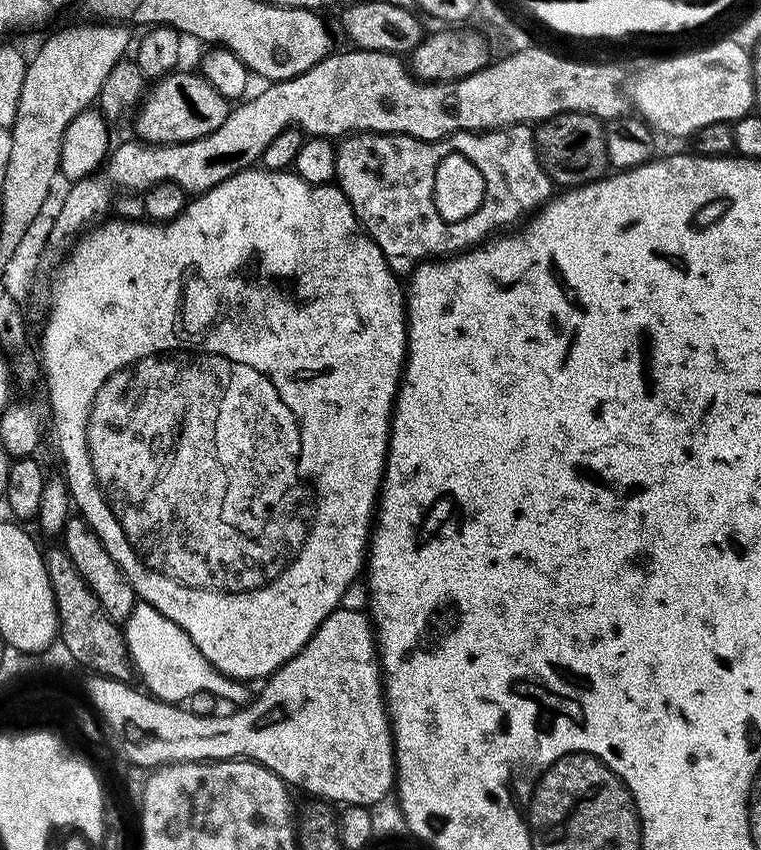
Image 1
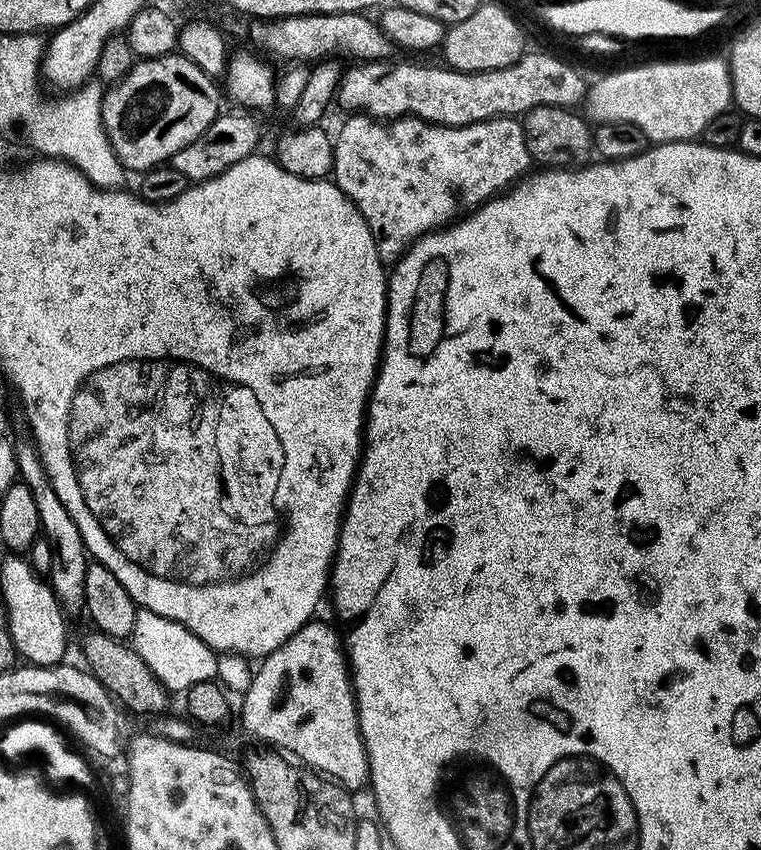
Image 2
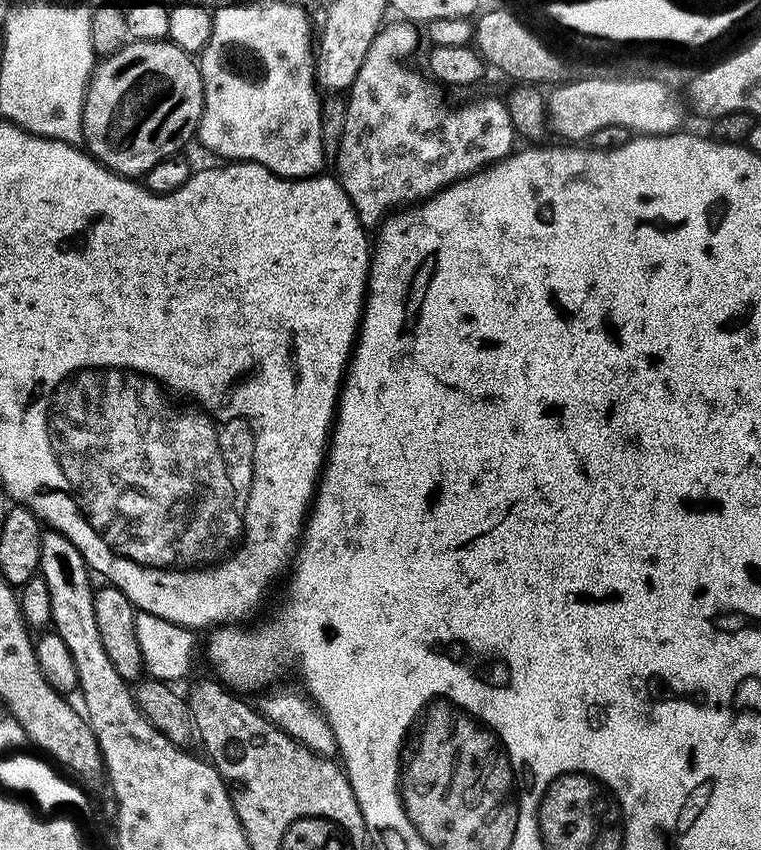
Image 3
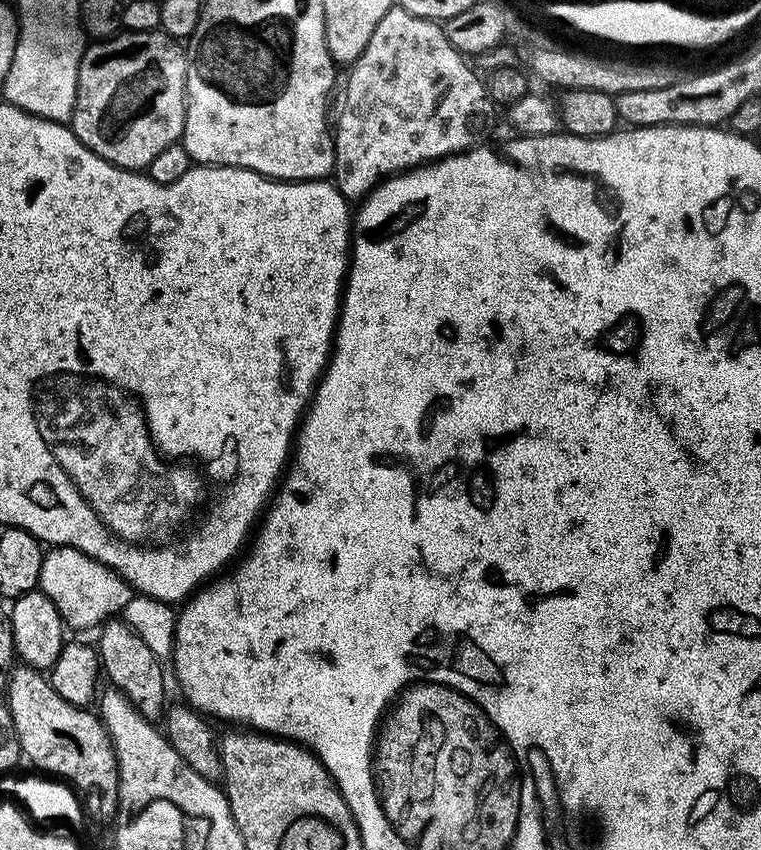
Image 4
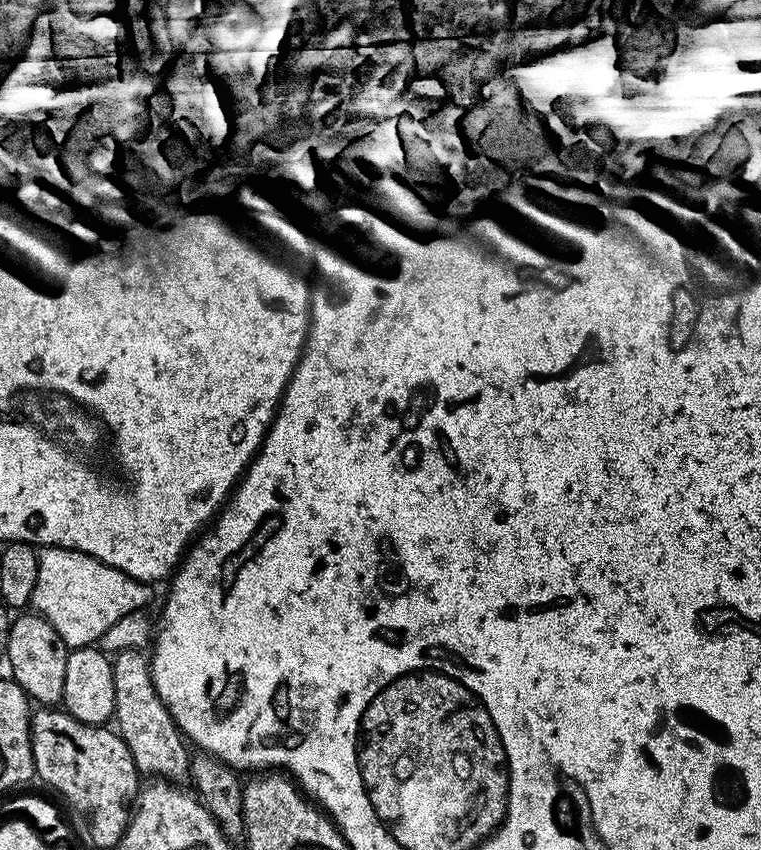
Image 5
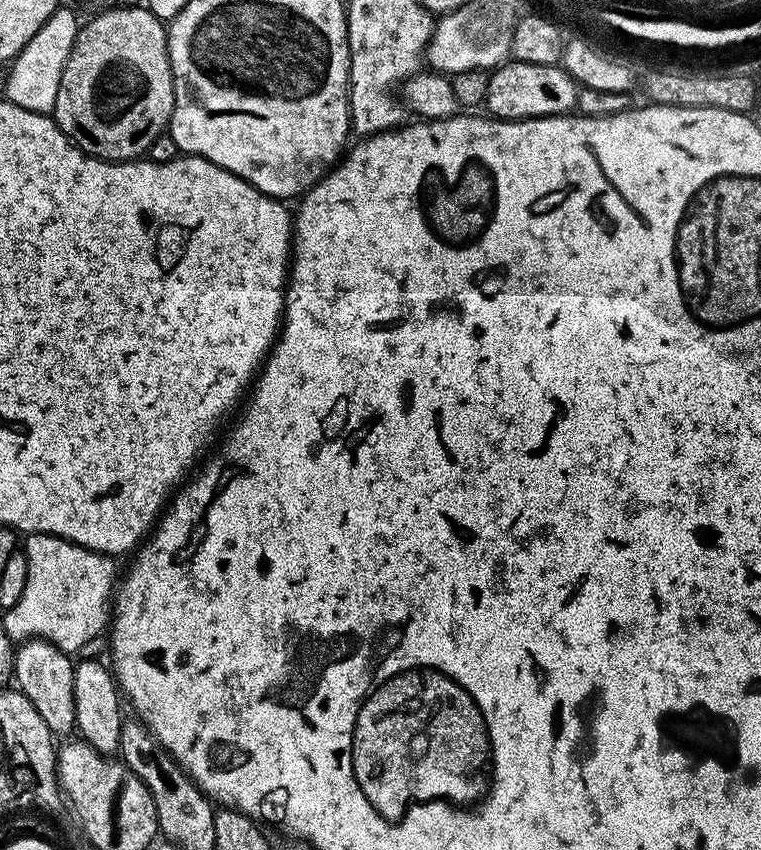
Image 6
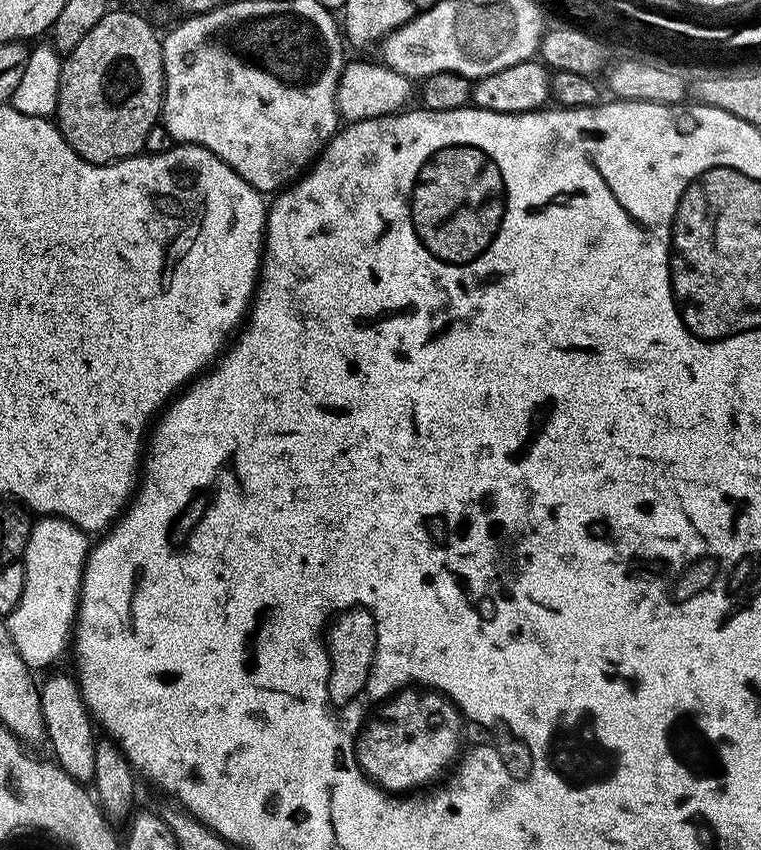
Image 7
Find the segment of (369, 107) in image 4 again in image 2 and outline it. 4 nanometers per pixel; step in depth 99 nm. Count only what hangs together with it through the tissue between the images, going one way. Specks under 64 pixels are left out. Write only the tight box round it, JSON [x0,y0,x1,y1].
[331,114,530,262]

